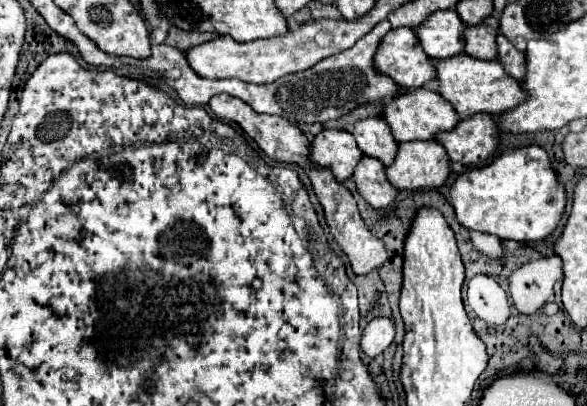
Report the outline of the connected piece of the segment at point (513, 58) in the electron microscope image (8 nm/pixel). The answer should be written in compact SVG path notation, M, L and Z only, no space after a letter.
M503 34L497 36L497 46L499 46L499 62L503 64L507 74L511 74L517 80L521 80L527 74L525 54L519 52L507 38L503 38Z

